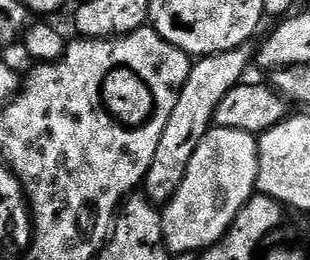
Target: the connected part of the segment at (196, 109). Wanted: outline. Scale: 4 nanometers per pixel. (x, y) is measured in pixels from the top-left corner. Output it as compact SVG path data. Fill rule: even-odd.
M242 46L235 50L216 52L213 56L202 56L190 67L187 82L179 94L179 102L175 102L175 110L171 110L171 118L163 129L163 138L159 138L155 158L143 181L143 195L146 200L164 206L176 194L195 150L199 150L199 142L203 142L209 129L214 127L213 115L215 110L219 110L219 102L223 102L223 94L227 94L227 90L246 79L245 71L249 64L251 68L254 60L254 49Z

